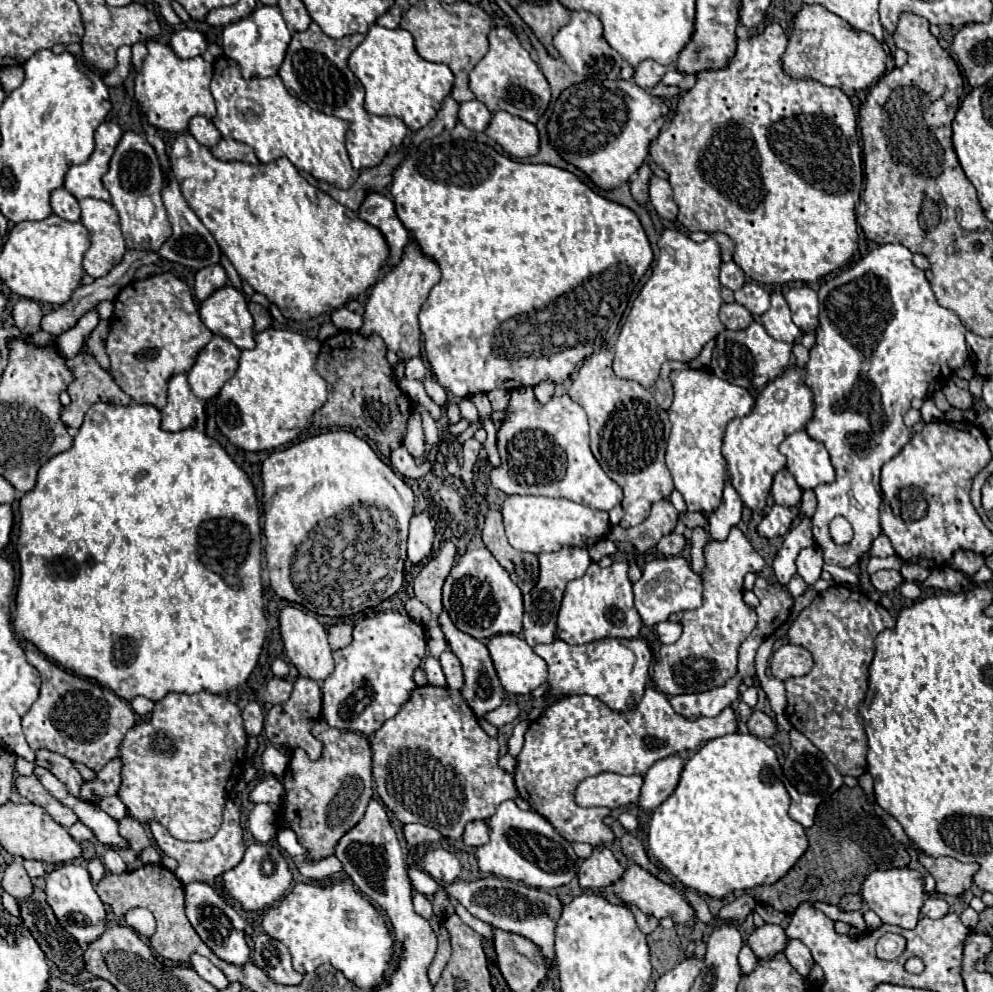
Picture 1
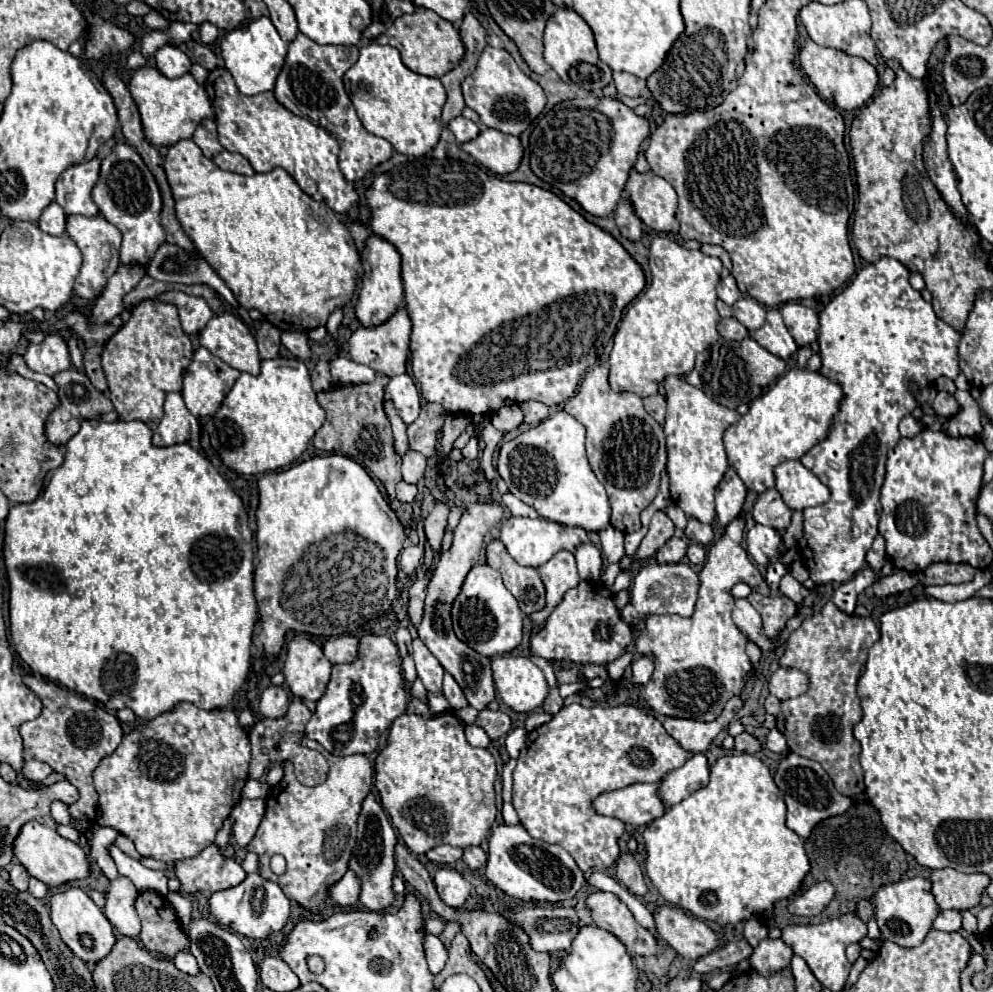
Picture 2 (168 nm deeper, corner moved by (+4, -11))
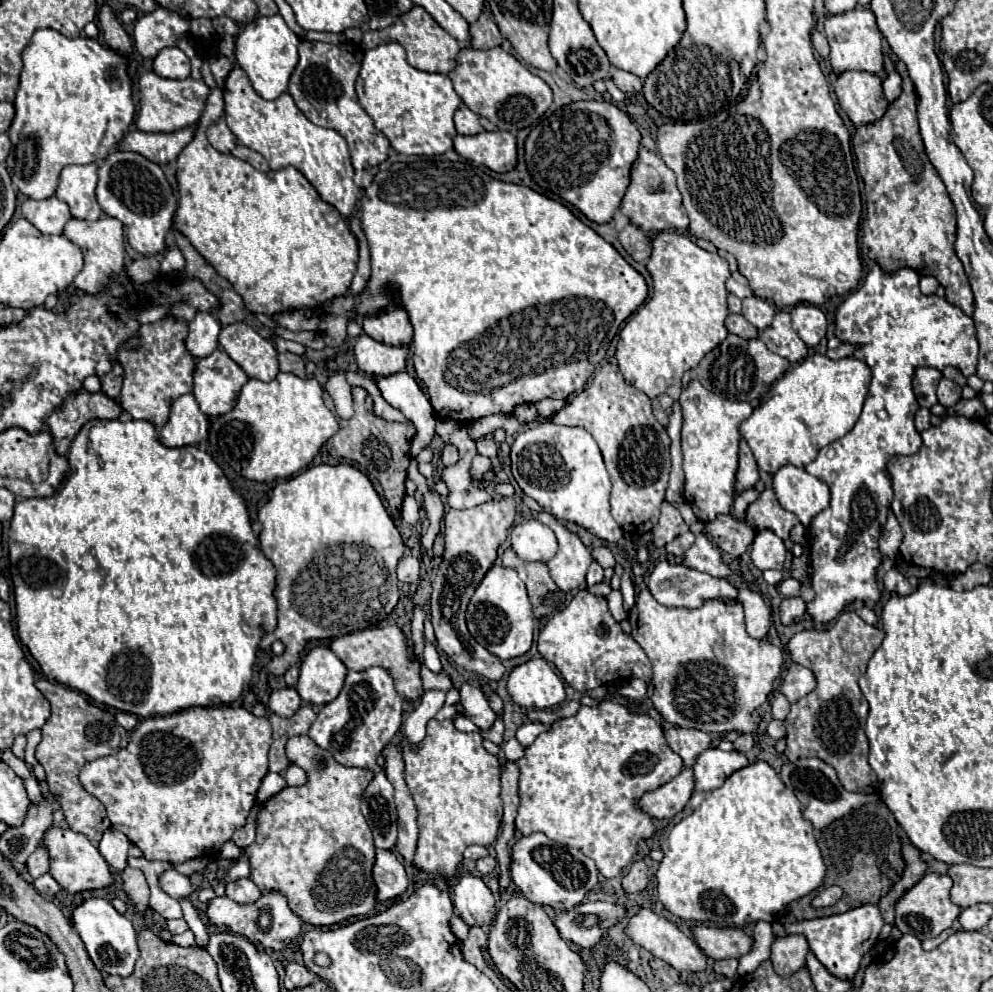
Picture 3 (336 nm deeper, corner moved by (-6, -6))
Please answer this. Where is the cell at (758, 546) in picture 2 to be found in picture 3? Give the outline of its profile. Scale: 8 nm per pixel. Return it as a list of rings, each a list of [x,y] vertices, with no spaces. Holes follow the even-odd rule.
[[[761,530],[753,542],[751,560],[759,570],[781,570],[787,550],[779,536],[771,530]]]

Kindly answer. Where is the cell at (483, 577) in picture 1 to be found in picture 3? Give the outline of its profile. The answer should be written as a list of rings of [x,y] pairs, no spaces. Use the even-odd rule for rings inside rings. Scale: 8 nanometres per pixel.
[[[499,562],[485,574],[483,582],[477,586],[469,608],[467,608],[467,628],[471,636],[501,660],[523,656],[533,642],[533,610],[527,598],[527,590],[515,570],[503,568]]]

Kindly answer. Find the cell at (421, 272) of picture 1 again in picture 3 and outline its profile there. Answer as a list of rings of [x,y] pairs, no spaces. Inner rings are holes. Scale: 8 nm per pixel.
[[[361,334],[355,342],[355,362],[361,372],[369,376],[387,376],[405,370],[407,348],[403,346],[385,346],[375,342],[367,334]]]

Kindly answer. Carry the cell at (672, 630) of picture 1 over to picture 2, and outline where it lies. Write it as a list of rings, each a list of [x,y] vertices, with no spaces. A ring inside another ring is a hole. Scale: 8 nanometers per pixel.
[[[641,655],[641,657],[637,657],[633,661],[633,665],[631,665],[633,679],[631,681],[635,685],[645,685],[651,679],[651,675],[653,675],[653,661],[655,661],[653,655]]]

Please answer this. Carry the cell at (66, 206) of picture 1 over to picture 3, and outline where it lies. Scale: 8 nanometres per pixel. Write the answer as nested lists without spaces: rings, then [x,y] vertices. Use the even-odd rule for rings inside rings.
[[[55,196],[47,200],[31,200],[27,198],[21,204],[23,216],[43,234],[61,234],[67,220],[71,218],[69,206]]]

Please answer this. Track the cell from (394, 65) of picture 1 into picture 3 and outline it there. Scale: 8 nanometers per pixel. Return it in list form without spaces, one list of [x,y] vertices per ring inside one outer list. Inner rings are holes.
[[[387,42],[369,50],[359,76],[363,82],[359,104],[373,118],[375,128],[387,136],[393,150],[407,156],[433,156],[445,154],[453,146],[453,138],[457,136],[453,112],[459,108],[461,98],[447,76],[421,72],[409,66],[405,48],[397,42]]]

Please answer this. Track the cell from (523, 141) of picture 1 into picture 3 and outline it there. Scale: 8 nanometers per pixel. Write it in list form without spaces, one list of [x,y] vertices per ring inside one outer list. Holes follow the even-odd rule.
[[[495,130],[475,136],[455,136],[453,148],[461,158],[483,164],[493,172],[509,172],[517,164],[517,140],[511,132]]]

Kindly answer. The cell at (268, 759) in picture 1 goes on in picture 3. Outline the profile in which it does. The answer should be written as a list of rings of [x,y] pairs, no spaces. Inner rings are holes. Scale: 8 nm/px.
[[[291,764],[285,772],[285,780],[287,780],[287,786],[303,786],[303,782],[307,782],[307,774],[303,768]]]

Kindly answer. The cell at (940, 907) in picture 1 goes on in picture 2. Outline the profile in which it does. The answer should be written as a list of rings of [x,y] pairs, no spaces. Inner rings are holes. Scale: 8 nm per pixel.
[[[939,911],[937,919],[933,921],[933,929],[939,931],[959,931],[959,927],[961,927],[959,911]]]

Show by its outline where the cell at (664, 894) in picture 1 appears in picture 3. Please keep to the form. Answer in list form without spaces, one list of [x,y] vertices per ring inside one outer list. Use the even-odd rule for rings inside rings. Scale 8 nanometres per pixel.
[[[695,926],[693,936],[695,936],[695,942],[699,944],[699,948],[713,960],[741,958],[753,948],[753,938],[749,938],[739,928]]]

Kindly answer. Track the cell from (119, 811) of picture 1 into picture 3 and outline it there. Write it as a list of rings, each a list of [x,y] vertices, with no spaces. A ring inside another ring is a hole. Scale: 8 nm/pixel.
[[[107,830],[99,842],[99,852],[101,856],[109,862],[111,868],[115,870],[125,870],[127,866],[127,850],[129,850],[131,842],[127,840],[127,836],[119,830]]]

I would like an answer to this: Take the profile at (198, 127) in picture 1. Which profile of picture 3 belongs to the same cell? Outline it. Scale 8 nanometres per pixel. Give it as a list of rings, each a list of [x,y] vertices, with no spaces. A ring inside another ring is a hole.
[[[223,116],[219,120],[215,120],[215,122],[211,122],[205,134],[207,134],[207,140],[211,142],[211,146],[215,150],[223,152],[223,154],[229,154],[237,146],[237,138],[229,130],[229,126],[227,126],[227,122],[225,122]]]

